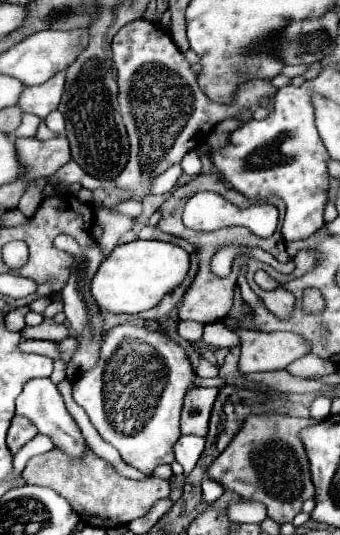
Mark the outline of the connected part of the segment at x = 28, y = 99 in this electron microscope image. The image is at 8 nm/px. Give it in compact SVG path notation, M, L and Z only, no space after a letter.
M65 70L41 86L25 88L17 106L29 114L45 118L49 112L57 110L63 94L63 86L65 86Z

